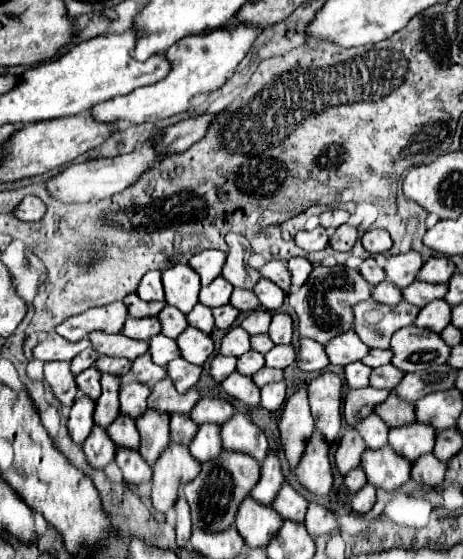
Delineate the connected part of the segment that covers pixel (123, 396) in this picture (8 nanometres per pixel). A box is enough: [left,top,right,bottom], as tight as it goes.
[118,382,150,418]

